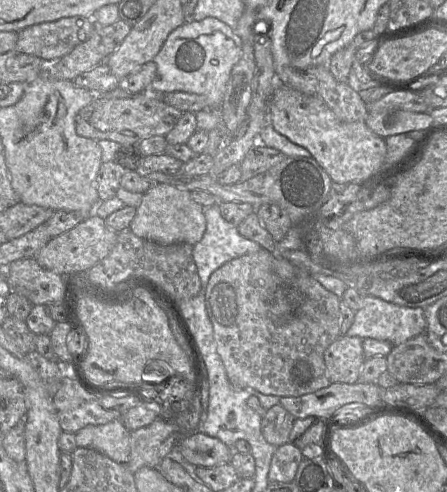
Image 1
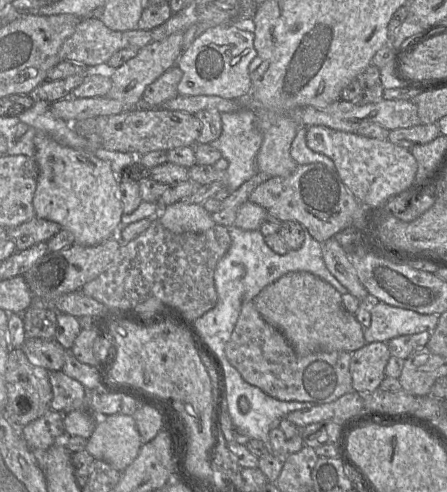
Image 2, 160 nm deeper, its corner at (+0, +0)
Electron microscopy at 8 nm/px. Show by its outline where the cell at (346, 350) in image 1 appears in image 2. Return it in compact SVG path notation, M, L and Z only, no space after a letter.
M366 343L362 348L350 353L349 369L353 390L367 394L379 388L386 377L384 370L391 357L387 343Z

